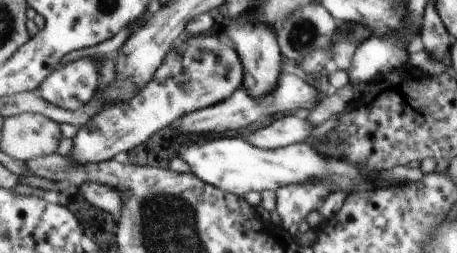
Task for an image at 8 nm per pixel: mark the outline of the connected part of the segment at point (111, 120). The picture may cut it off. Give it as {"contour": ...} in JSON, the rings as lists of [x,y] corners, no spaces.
{"contour":[[[193,36],[193,40],[189,40],[187,44],[176,44],[176,49],[169,50],[166,56],[165,70],[159,68],[153,82],[147,84],[147,88],[143,88],[135,98],[131,98],[129,104],[117,104],[117,106],[109,106],[107,110],[103,110],[101,114],[97,114],[89,126],[83,126],[73,142],[75,152],[71,152],[68,156],[75,156],[75,164],[99,164],[105,160],[115,158],[117,154],[123,152],[131,152],[133,148],[137,148],[139,144],[147,142],[155,132],[159,132],[161,128],[173,124],[177,118],[181,118],[187,112],[195,112],[199,108],[207,108],[213,104],[219,104],[227,98],[231,98],[241,86],[243,86],[243,64],[239,60],[239,54],[225,46],[217,36]]]}

